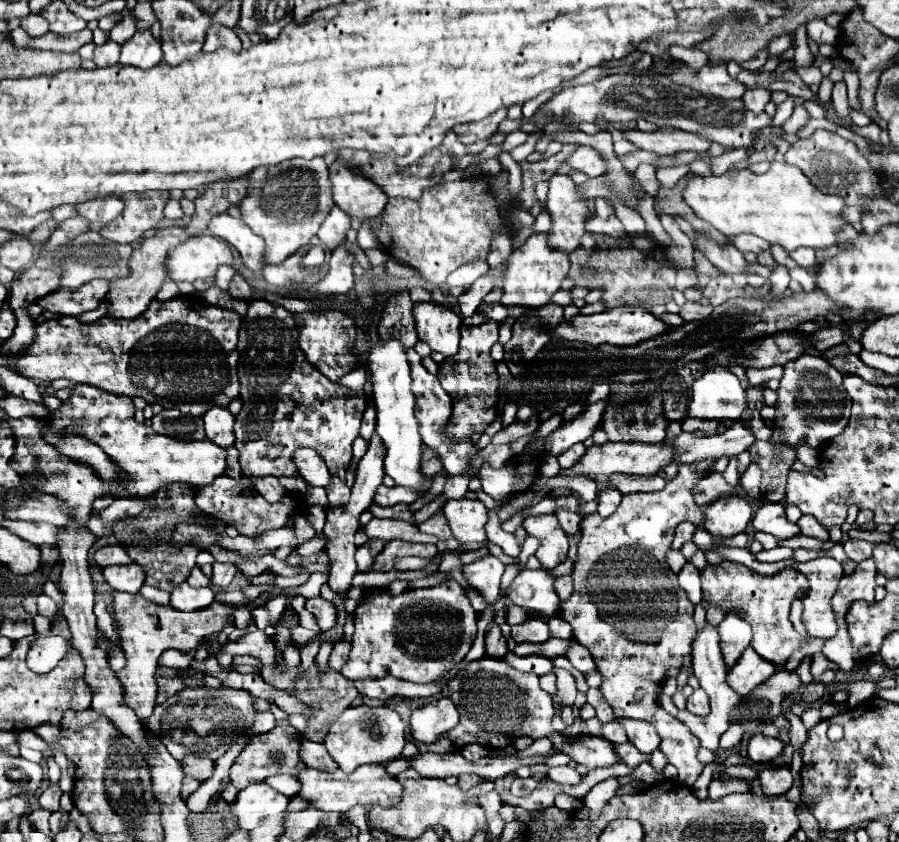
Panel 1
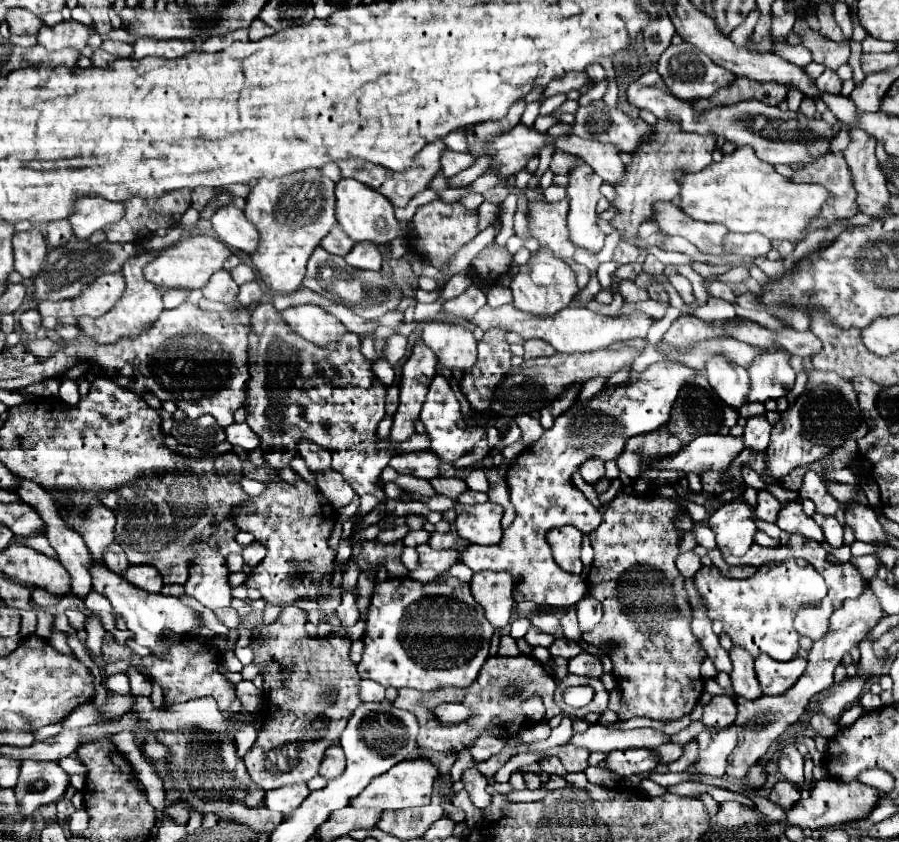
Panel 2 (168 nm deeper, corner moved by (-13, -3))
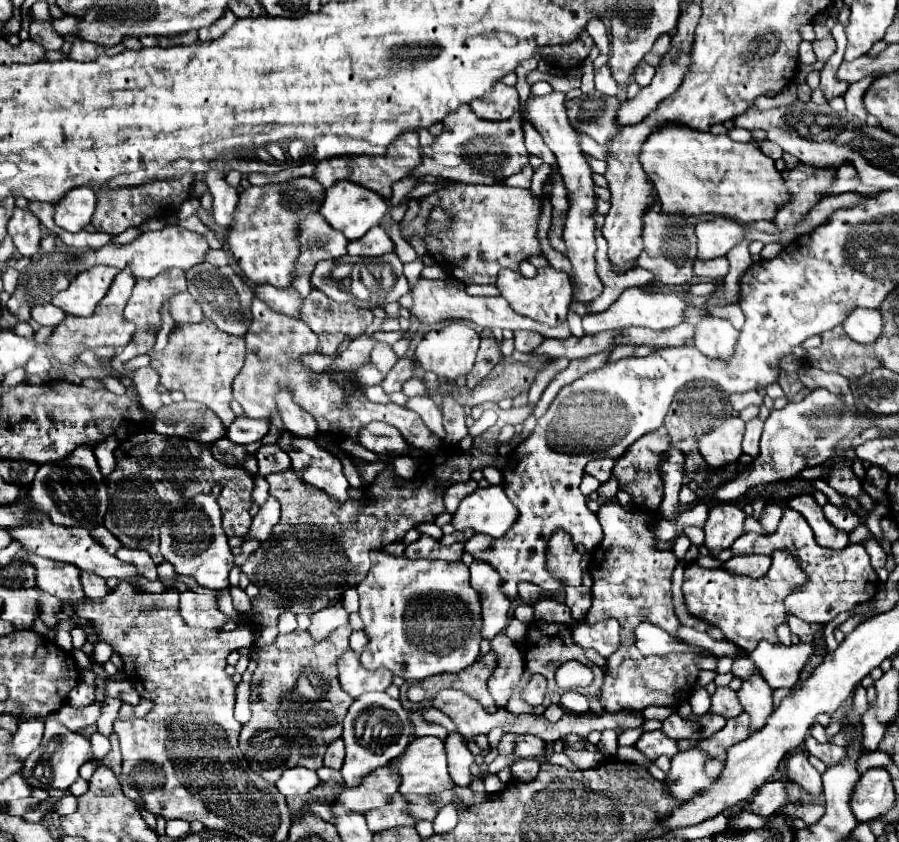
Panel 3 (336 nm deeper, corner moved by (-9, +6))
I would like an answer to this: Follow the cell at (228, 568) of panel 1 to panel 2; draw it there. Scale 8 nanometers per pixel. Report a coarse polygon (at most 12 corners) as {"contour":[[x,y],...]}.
{"contour":[[251,543],[243,549],[243,559],[251,569],[265,557],[265,547]]}

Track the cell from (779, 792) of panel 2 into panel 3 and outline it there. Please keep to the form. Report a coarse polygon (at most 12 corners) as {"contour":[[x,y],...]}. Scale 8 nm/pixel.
{"contour":[[785,782],[759,788],[749,812],[771,816],[787,802]]}

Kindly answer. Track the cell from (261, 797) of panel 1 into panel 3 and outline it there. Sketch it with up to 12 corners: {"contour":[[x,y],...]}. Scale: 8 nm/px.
{"contour":[[303,766],[285,770],[275,786],[283,796],[317,788],[317,772]]}

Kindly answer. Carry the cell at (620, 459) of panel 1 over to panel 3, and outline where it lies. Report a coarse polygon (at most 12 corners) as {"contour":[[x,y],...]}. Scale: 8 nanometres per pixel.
{"contour":[[727,418],[699,440],[709,466],[737,462],[745,422]]}

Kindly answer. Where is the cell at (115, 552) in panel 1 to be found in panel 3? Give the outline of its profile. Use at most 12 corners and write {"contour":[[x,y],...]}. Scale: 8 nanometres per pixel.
{"contour":[[93,528],[91,536],[111,554],[121,548],[121,542],[105,528]]}

